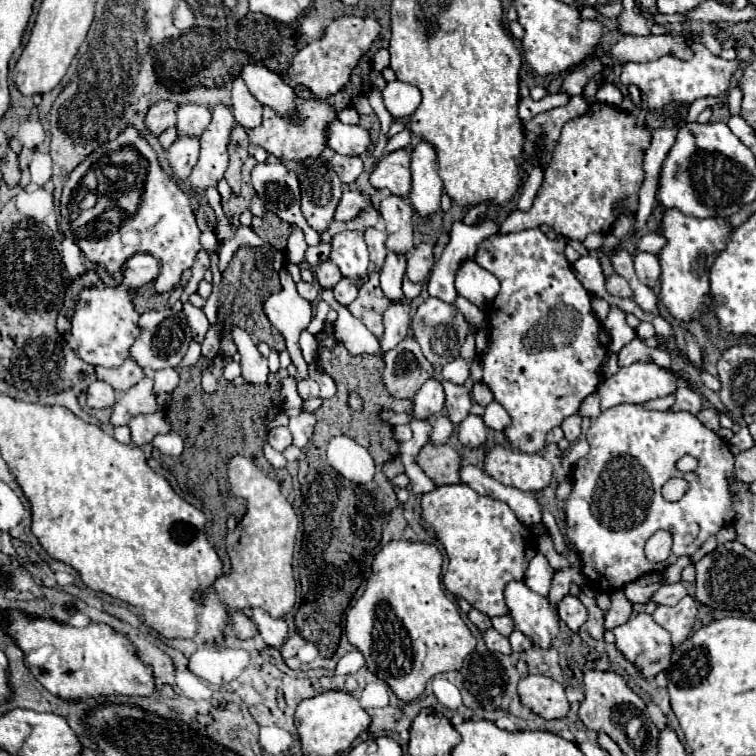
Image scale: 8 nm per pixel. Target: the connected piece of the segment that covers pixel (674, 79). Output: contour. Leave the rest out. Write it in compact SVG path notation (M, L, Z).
M695 45L695 57L691 61L679 61L677 57L659 57L647 63L627 63L623 65L623 71L621 71L621 83L625 87L637 85L643 93L643 101L647 103L647 107L657 113L663 111L665 105L675 101L681 105L689 105L699 97L721 95L723 91L727 91L733 71L741 61L745 61L751 55L749 47L737 47L735 51L737 51L737 59L725 61L721 57L711 55L705 45Z

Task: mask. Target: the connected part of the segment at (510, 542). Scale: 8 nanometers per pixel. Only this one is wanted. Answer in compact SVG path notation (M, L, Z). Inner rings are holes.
M467 485L435 487L425 493L421 497L421 515L447 551L449 567L443 575L447 591L489 617L507 615L509 609L503 591L509 581L523 581L525 577L535 549L535 535L531 529L519 523L507 503L481 497Z

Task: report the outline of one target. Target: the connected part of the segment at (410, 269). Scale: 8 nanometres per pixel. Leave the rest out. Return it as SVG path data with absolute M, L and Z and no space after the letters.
M421 243L407 253L407 277L413 283L427 281L431 269L433 269L433 247L431 245Z

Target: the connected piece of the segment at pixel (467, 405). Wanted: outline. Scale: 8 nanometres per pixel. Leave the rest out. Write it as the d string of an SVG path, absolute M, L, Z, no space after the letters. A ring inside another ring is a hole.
M442 381L442 385L449 419L453 421L453 425L459 425L459 421L463 421L463 417L467 417L471 411L471 393L465 387L457 387L451 382Z

